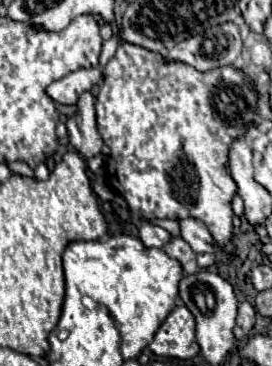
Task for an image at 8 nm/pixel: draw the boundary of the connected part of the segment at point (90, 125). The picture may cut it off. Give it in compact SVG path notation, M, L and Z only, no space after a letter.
M90 91L82 93L76 103L76 113L66 119L68 141L70 145L84 157L90 159L100 153L104 141L96 127L96 113L94 113L94 97Z

